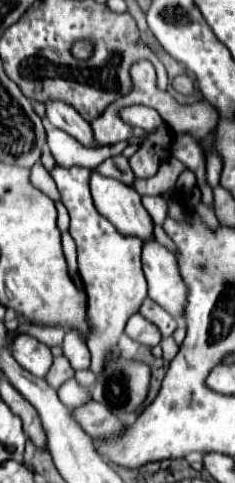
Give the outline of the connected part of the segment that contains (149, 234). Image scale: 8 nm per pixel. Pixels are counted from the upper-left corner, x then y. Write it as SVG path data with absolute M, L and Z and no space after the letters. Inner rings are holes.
M93 171L91 197L97 211L109 219L117 231L121 231L121 235L139 237L143 243L155 239L153 221L141 205L141 197L129 185L117 179L107 179Z

